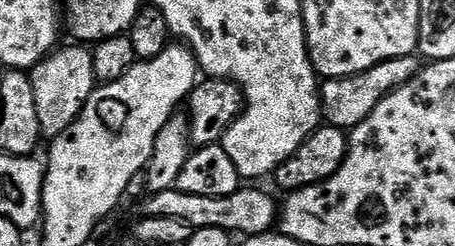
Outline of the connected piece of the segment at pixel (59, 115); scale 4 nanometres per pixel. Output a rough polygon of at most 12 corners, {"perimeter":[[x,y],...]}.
{"perimeter":[[56,48],[29,70],[39,132],[60,137],[97,87],[92,50]]}

